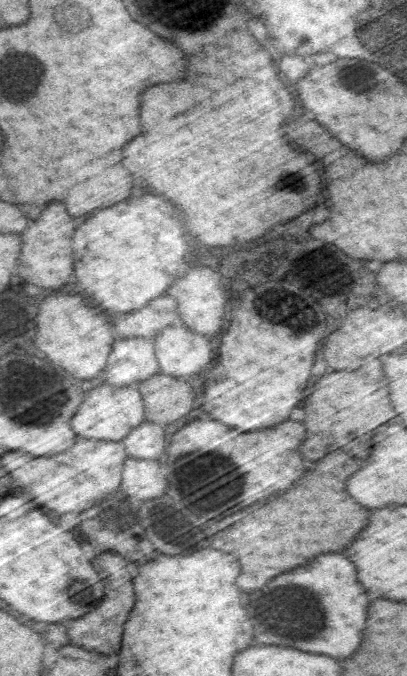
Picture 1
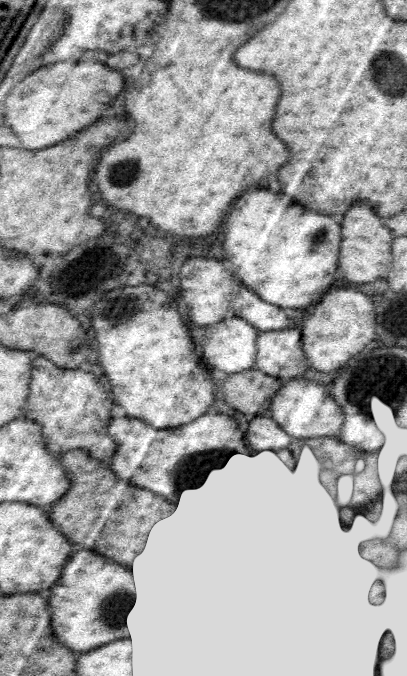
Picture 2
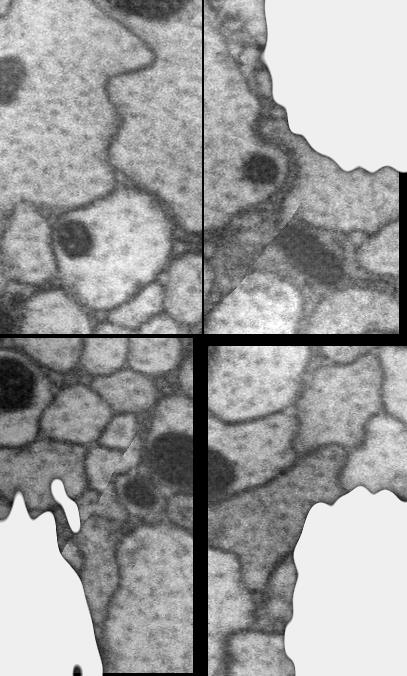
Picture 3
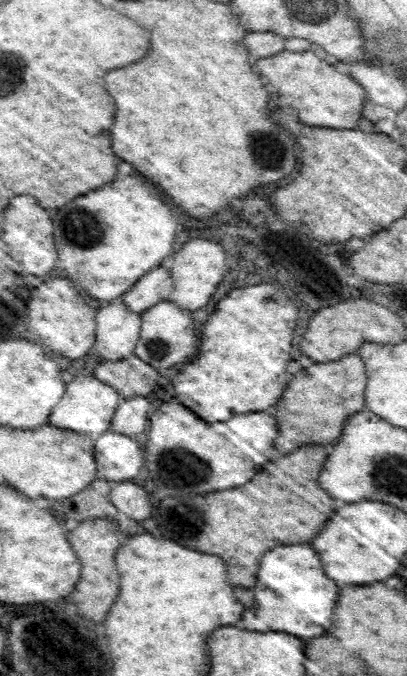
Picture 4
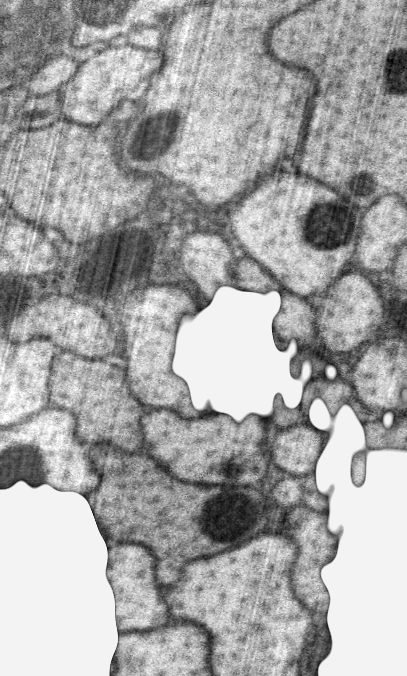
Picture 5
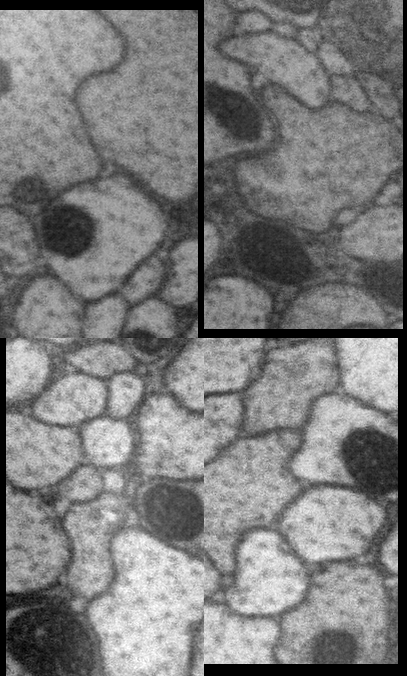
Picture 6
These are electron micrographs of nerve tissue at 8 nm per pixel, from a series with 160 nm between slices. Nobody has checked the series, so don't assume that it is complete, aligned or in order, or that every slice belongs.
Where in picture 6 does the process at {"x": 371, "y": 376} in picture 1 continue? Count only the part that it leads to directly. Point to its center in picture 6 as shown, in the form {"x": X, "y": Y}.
{"x": 317, "y": 366}

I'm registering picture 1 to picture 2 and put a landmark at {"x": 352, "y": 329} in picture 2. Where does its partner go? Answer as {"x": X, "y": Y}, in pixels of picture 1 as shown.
{"x": 54, "y": 329}

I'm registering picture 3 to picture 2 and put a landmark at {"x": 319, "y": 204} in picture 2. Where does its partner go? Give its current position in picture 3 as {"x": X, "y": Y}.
{"x": 79, "y": 209}

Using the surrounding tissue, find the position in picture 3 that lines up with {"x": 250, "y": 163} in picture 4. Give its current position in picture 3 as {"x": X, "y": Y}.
{"x": 235, "y": 169}

